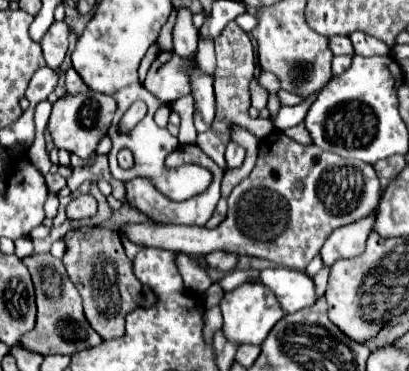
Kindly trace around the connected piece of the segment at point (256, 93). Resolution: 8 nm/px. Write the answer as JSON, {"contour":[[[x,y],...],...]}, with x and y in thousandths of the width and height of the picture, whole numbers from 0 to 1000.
{"contour":[[[626,164],[626,183],[621,194],[619,216],[611,226],[611,248],[614,248],[614,283],[626,291],[628,296],[638,299],[643,291],[650,288],[658,251],[641,237],[638,232],[628,232],[628,213],[638,199],[641,186],[633,175],[633,167]]]}

